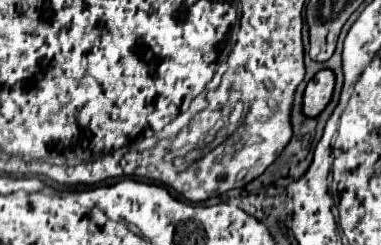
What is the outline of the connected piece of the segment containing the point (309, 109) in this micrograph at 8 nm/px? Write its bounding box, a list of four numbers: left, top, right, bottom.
[302,70,334,118]

